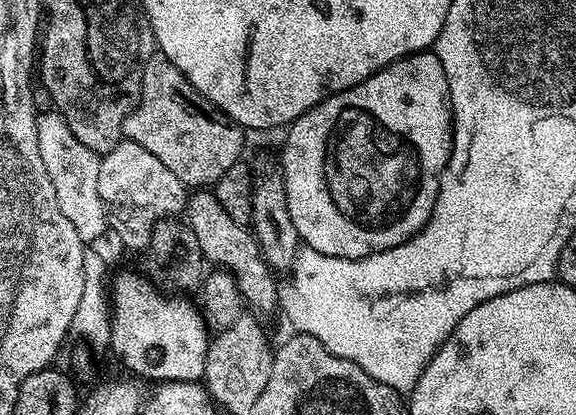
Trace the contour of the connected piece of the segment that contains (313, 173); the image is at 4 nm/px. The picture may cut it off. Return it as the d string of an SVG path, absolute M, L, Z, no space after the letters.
M420 52L398 58L396 62L369 76L361 84L337 92L326 98L324 102L309 108L286 127L285 133L287 133L287 139L283 142L281 169L289 216L293 220L293 228L297 228L300 243L325 256L338 258L364 258L370 254L385 252L389 248L409 241L414 234L417 234L429 220L433 212L433 204L437 200L439 177L442 176L451 155L451 97L447 87L445 68L441 68L441 60L434 52Z

